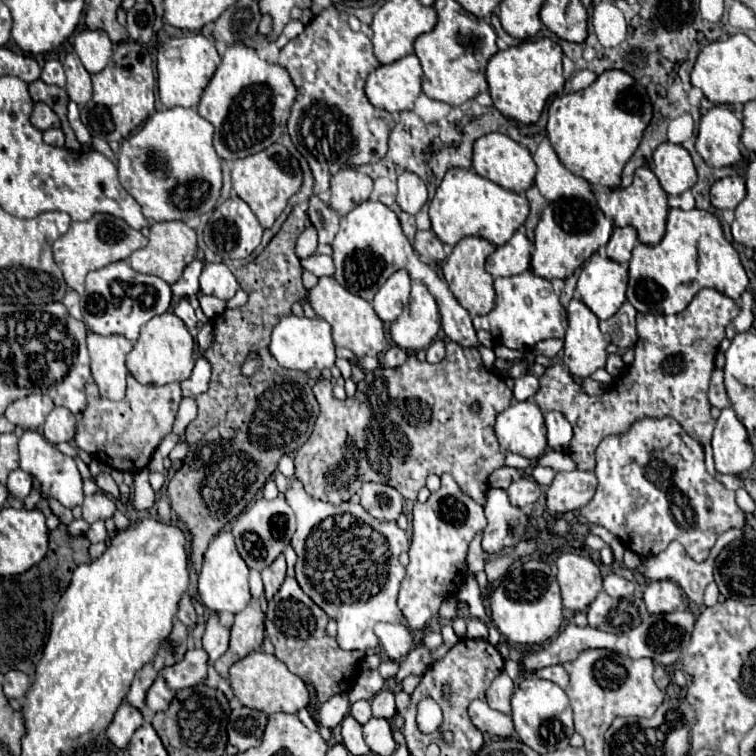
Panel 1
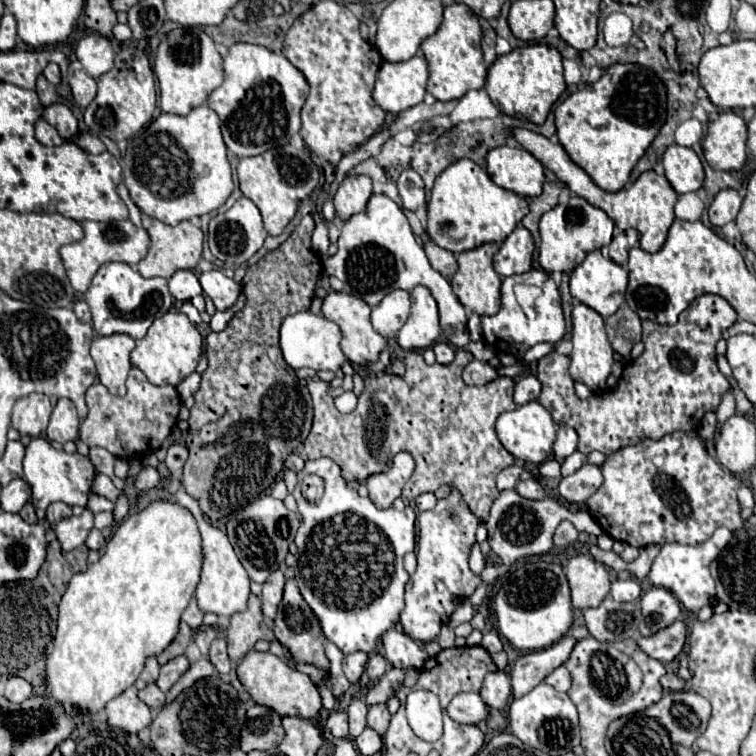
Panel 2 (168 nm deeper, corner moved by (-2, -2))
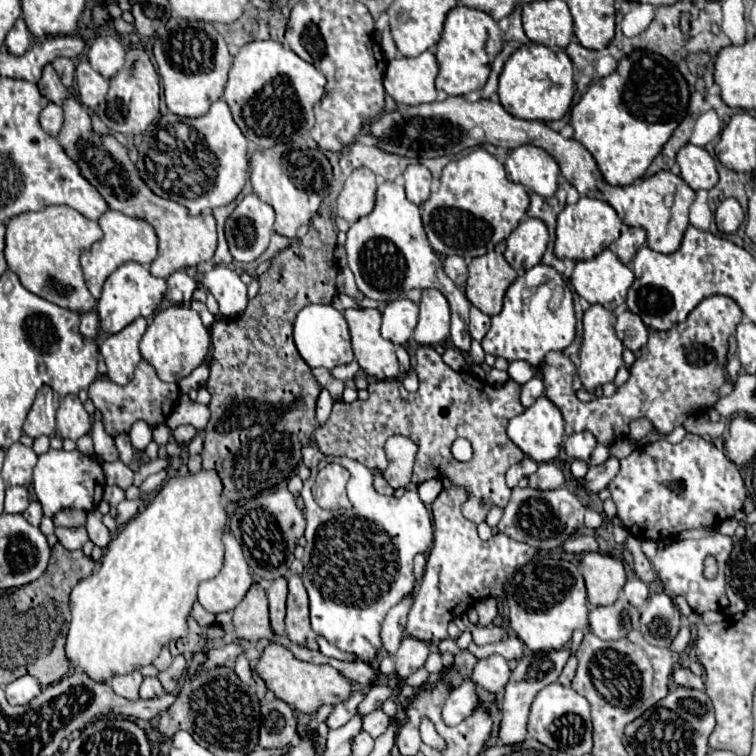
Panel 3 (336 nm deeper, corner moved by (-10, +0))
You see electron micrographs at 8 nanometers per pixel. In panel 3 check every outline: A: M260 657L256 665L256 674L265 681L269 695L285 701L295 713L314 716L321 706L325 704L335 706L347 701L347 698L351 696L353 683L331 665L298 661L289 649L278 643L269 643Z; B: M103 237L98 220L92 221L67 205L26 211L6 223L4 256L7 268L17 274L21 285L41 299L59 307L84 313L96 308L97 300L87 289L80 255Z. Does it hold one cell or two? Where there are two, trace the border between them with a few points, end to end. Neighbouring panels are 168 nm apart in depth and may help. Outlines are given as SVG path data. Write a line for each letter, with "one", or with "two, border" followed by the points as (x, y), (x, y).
A: one
B: one

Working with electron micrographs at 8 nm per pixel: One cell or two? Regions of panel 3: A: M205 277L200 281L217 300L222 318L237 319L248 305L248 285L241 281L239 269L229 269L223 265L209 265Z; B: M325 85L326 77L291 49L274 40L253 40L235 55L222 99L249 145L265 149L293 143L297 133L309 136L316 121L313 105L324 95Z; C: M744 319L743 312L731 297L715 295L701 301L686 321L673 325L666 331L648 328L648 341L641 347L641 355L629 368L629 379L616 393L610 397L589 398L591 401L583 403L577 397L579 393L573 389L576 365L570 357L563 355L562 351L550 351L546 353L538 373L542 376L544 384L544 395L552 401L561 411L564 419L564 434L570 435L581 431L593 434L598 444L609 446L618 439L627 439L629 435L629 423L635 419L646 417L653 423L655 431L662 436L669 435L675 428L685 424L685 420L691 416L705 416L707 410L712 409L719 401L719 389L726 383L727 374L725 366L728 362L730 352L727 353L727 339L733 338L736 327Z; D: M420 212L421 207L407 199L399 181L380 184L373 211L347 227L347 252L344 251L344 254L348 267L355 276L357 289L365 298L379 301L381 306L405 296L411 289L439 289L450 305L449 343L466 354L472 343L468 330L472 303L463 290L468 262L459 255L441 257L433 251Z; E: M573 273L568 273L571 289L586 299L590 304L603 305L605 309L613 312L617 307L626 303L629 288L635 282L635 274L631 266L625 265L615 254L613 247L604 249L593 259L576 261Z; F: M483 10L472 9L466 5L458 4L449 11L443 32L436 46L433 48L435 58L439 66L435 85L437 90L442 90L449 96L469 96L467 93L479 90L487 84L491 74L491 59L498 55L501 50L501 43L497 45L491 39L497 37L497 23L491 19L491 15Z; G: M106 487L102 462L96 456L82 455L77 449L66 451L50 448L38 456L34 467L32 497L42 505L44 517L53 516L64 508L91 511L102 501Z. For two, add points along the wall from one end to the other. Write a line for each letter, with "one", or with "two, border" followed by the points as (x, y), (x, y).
A: one
B: one
C: one
D: two, border (443, 257), (441, 262), (444, 272), (457, 285), (462, 287)
E: one
F: one
G: one

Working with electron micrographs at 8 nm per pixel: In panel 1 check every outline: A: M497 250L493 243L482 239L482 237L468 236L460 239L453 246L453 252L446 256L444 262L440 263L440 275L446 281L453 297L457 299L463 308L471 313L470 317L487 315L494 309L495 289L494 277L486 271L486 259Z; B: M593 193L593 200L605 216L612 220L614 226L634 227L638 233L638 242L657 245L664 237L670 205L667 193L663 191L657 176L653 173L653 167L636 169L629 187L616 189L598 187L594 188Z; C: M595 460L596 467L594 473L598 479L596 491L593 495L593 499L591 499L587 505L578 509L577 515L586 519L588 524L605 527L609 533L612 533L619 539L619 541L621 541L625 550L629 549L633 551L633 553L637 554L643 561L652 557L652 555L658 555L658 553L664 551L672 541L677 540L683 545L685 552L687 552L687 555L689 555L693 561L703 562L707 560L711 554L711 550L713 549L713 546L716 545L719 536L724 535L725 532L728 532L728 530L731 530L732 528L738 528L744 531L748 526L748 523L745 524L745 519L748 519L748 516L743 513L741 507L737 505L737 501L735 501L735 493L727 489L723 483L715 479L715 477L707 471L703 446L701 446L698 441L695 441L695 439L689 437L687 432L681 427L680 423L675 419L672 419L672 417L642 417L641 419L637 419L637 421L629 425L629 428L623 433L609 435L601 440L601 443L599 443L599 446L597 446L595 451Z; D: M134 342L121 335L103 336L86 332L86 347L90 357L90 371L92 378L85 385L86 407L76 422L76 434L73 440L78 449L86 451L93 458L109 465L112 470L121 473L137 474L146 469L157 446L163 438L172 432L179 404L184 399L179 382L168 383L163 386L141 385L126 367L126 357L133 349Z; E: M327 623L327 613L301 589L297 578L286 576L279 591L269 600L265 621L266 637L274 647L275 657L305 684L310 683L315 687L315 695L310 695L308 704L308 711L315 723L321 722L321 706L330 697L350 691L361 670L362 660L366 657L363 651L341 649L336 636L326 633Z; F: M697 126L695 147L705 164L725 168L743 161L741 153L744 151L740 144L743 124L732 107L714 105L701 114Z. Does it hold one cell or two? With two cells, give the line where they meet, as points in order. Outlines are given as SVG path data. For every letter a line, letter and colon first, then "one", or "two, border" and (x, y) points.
A: one
B: one
C: one
D: two, border (128, 373), (125, 394), (118, 400), (103, 397), (91, 378)
E: one
F: one

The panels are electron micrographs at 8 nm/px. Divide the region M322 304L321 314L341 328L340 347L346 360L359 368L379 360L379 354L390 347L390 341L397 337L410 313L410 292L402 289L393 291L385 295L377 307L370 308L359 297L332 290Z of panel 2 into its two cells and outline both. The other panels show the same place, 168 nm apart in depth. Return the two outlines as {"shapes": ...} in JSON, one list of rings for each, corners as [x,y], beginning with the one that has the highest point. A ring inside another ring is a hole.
{"shapes":[[[[402,289],[388,293],[372,308],[371,323],[376,333],[388,341],[394,340],[407,322],[410,313],[410,292]]],[[[332,290],[324,298],[322,304],[321,314],[341,328],[342,340],[340,347],[346,360],[349,360],[356,368],[359,368],[361,365],[375,363],[375,361],[379,360],[379,354],[385,348],[390,347],[390,341],[382,337],[380,333],[376,333],[375,328],[372,327],[372,308],[363,299],[359,299],[359,297],[349,295],[345,292]]]]}

